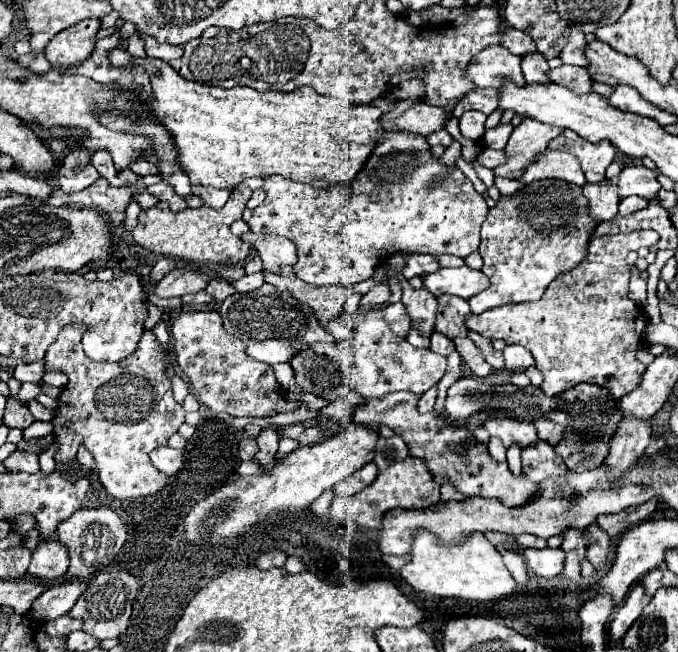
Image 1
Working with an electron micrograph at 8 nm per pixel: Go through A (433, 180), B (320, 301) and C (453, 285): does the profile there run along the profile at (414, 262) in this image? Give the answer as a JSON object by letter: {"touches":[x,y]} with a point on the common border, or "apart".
{"A":{"touches":[423,253]},"B":"apart","C":{"touches":[431,272]}}

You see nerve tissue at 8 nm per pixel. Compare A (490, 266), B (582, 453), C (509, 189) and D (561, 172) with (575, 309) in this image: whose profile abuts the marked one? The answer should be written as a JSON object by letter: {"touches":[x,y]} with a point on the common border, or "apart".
{"A":{"touches":[545,289]},"B":{"touches":[592,384]},"C":"apart","D":"apart"}

